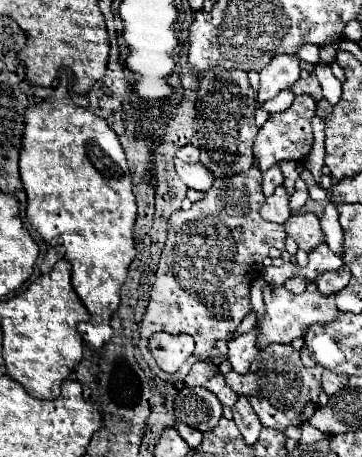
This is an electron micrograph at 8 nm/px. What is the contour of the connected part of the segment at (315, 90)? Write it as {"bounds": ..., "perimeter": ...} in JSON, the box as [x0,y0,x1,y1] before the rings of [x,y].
{"bounds":[293,73,323,99],"perimeter":[[[311,73],[307,79],[299,79],[295,85],[293,85],[293,93],[295,95],[301,95],[301,93],[307,93],[307,95],[311,95],[313,99],[323,99],[323,93],[321,93],[321,85],[319,85],[319,81],[317,81],[317,77],[315,77],[315,73]]]}

